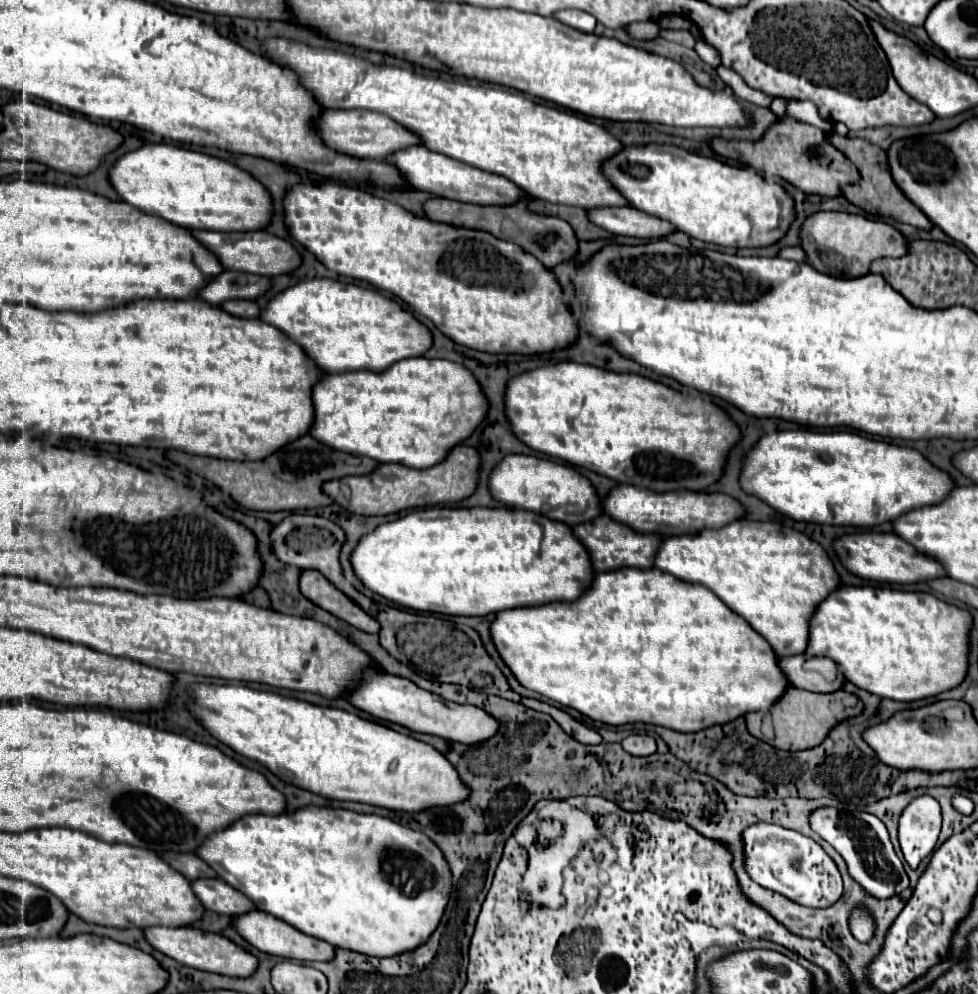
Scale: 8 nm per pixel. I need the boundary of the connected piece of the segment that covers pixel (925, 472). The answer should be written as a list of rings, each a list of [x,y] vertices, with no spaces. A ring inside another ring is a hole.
[[[786,430],[786,432],[772,432],[770,436],[762,438],[754,450],[748,454],[744,470],[742,470],[742,478],[740,478],[742,490],[758,496],[760,500],[764,500],[766,504],[770,504],[774,510],[794,518],[794,520],[804,520],[804,522],[816,522],[816,524],[832,524],[832,526],[876,526],[876,524],[884,524],[884,522],[892,522],[892,518],[900,518],[900,514],[906,514],[908,510],[918,510],[920,506],[930,506],[932,502],[940,502],[940,498],[944,498],[944,494],[948,490],[954,490],[954,480],[950,478],[950,474],[946,474],[944,470],[936,468],[934,464],[930,464],[918,450],[912,448],[904,448],[904,446],[896,446],[896,444],[888,444],[882,440],[868,440],[864,436],[852,434],[852,432],[828,432],[828,434],[818,434],[818,432],[806,432],[806,430]]]

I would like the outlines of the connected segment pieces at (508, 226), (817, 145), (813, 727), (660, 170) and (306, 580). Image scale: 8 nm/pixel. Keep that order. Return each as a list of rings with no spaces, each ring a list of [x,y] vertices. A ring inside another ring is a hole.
[[[434,198],[424,204],[426,214],[434,222],[446,222],[452,226],[462,228],[474,228],[494,234],[496,238],[514,242],[522,246],[526,252],[536,256],[540,262],[544,262],[546,268],[554,268],[566,260],[572,260],[578,254],[578,238],[574,230],[568,226],[568,222],[554,218],[554,216],[538,216],[528,212],[526,202],[520,202],[516,206],[476,206],[476,204],[462,204],[446,198]]]
[[[790,116],[780,118],[774,122],[760,140],[724,140],[724,138],[710,138],[710,148],[724,158],[734,158],[746,166],[752,166],[758,172],[776,174],[806,194],[820,194],[820,196],[840,196],[840,186],[844,182],[844,172],[858,172],[856,166],[838,152],[826,138],[826,134],[806,122],[798,122]]]
[[[788,688],[786,696],[782,700],[778,700],[770,710],[768,710],[768,722],[774,724],[776,736],[764,736],[762,734],[762,724],[764,724],[764,712],[750,712],[746,714],[746,724],[748,724],[748,732],[754,738],[760,738],[764,742],[768,742],[770,746],[776,746],[780,750],[808,750],[814,748],[816,744],[824,742],[826,734],[830,734],[832,726],[840,724],[846,718],[852,716],[860,716],[864,710],[864,702],[854,696],[848,694],[844,690],[832,692],[832,694],[814,694],[814,692],[806,692],[806,690],[798,690],[798,688]]]
[[[648,144],[648,146],[628,146],[612,160],[612,172],[604,172],[606,178],[628,198],[628,202],[652,216],[672,222],[680,232],[702,242],[732,246],[732,248],[764,248],[782,240],[796,220],[796,208],[792,196],[776,182],[764,180],[752,168],[738,168],[724,164],[716,158],[704,158],[690,154],[676,146]]]
[[[304,570],[300,576],[300,592],[306,598],[312,598],[314,604],[322,606],[324,610],[332,612],[334,616],[346,620],[348,624],[356,626],[358,630],[364,630],[368,634],[380,632],[380,622],[372,618],[368,612],[364,612],[356,602],[346,598],[328,578],[320,576],[318,570]]]

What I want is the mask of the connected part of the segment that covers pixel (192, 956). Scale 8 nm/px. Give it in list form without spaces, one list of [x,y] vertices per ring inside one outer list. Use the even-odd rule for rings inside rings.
[[[154,926],[154,928],[146,928],[144,934],[146,934],[146,940],[156,950],[160,950],[166,956],[174,958],[176,962],[180,962],[184,966],[190,966],[190,968],[196,968],[196,970],[224,974],[224,976],[232,976],[232,978],[248,978],[248,974],[252,974],[252,970],[256,970],[256,966],[258,966],[258,958],[254,954],[236,946],[226,936],[212,934],[212,932],[206,934],[206,932],[202,932],[198,928],[192,928],[192,926],[184,926],[184,928]]]

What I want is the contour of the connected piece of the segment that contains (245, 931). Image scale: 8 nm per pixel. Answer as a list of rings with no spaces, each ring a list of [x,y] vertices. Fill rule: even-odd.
[[[254,910],[254,912],[248,912],[248,914],[242,914],[242,916],[236,916],[234,918],[234,928],[252,944],[256,946],[258,950],[266,952],[266,954],[272,954],[272,956],[280,956],[280,958],[290,958],[290,960],[300,960],[300,962],[328,962],[328,958],[332,958],[334,954],[334,946],[330,946],[328,942],[324,940],[318,940],[318,938],[312,938],[300,930],[296,930],[294,926],[286,924],[284,920],[268,914],[268,912],[260,912],[260,910]]]

